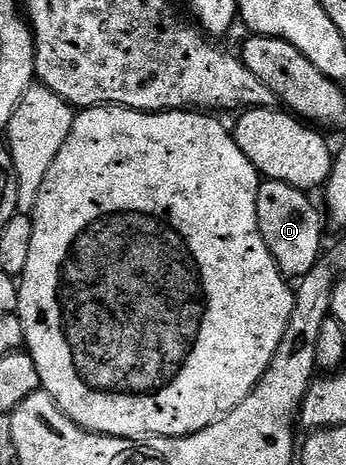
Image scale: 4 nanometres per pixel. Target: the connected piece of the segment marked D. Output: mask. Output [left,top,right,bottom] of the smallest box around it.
[257,181,323,280]

